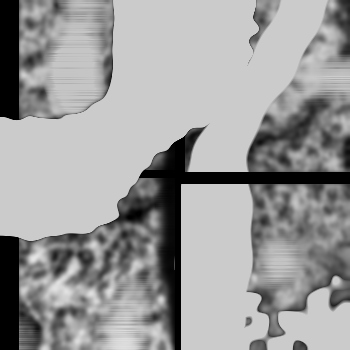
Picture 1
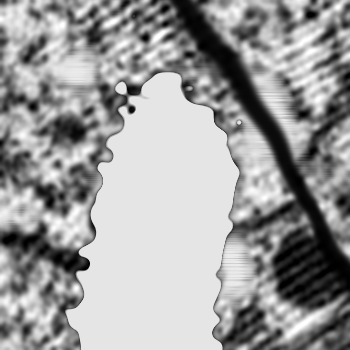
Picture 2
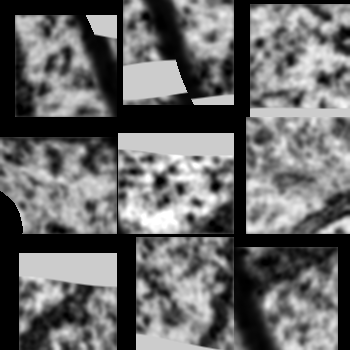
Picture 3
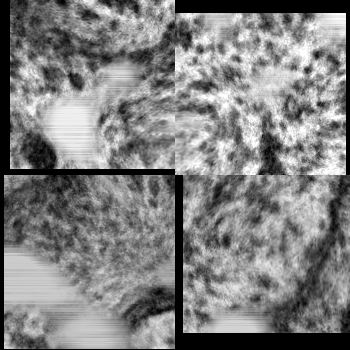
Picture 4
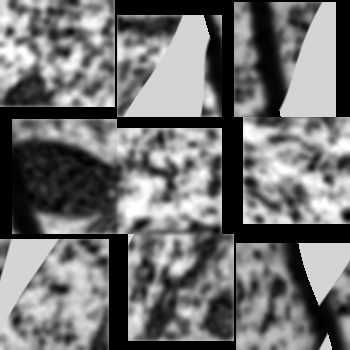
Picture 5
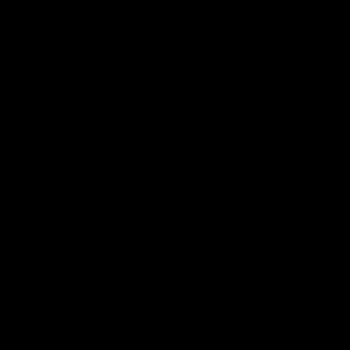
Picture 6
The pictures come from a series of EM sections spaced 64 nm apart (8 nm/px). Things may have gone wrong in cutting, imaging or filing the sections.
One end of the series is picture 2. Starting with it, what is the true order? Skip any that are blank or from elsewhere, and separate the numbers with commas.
2, 5, 3, 4, 1

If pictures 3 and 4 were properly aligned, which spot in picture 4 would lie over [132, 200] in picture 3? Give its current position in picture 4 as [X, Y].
[327, 160]

